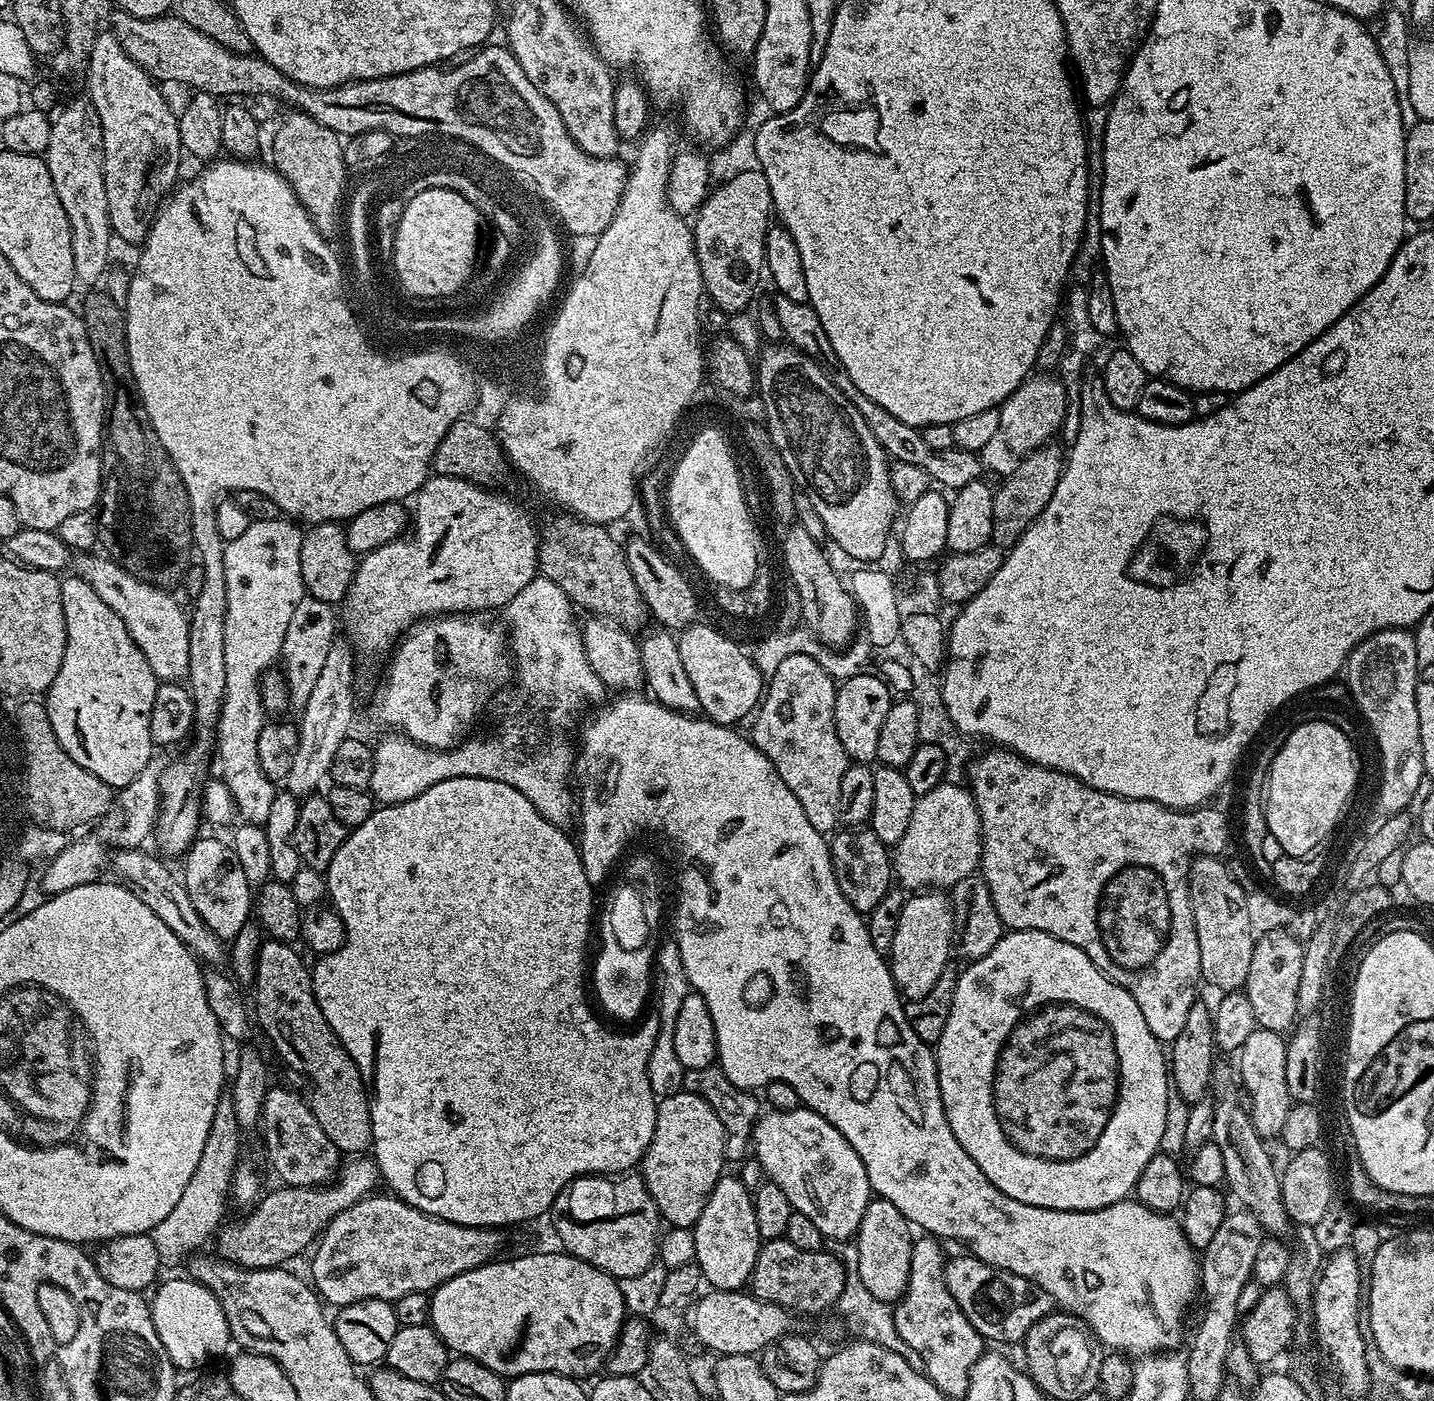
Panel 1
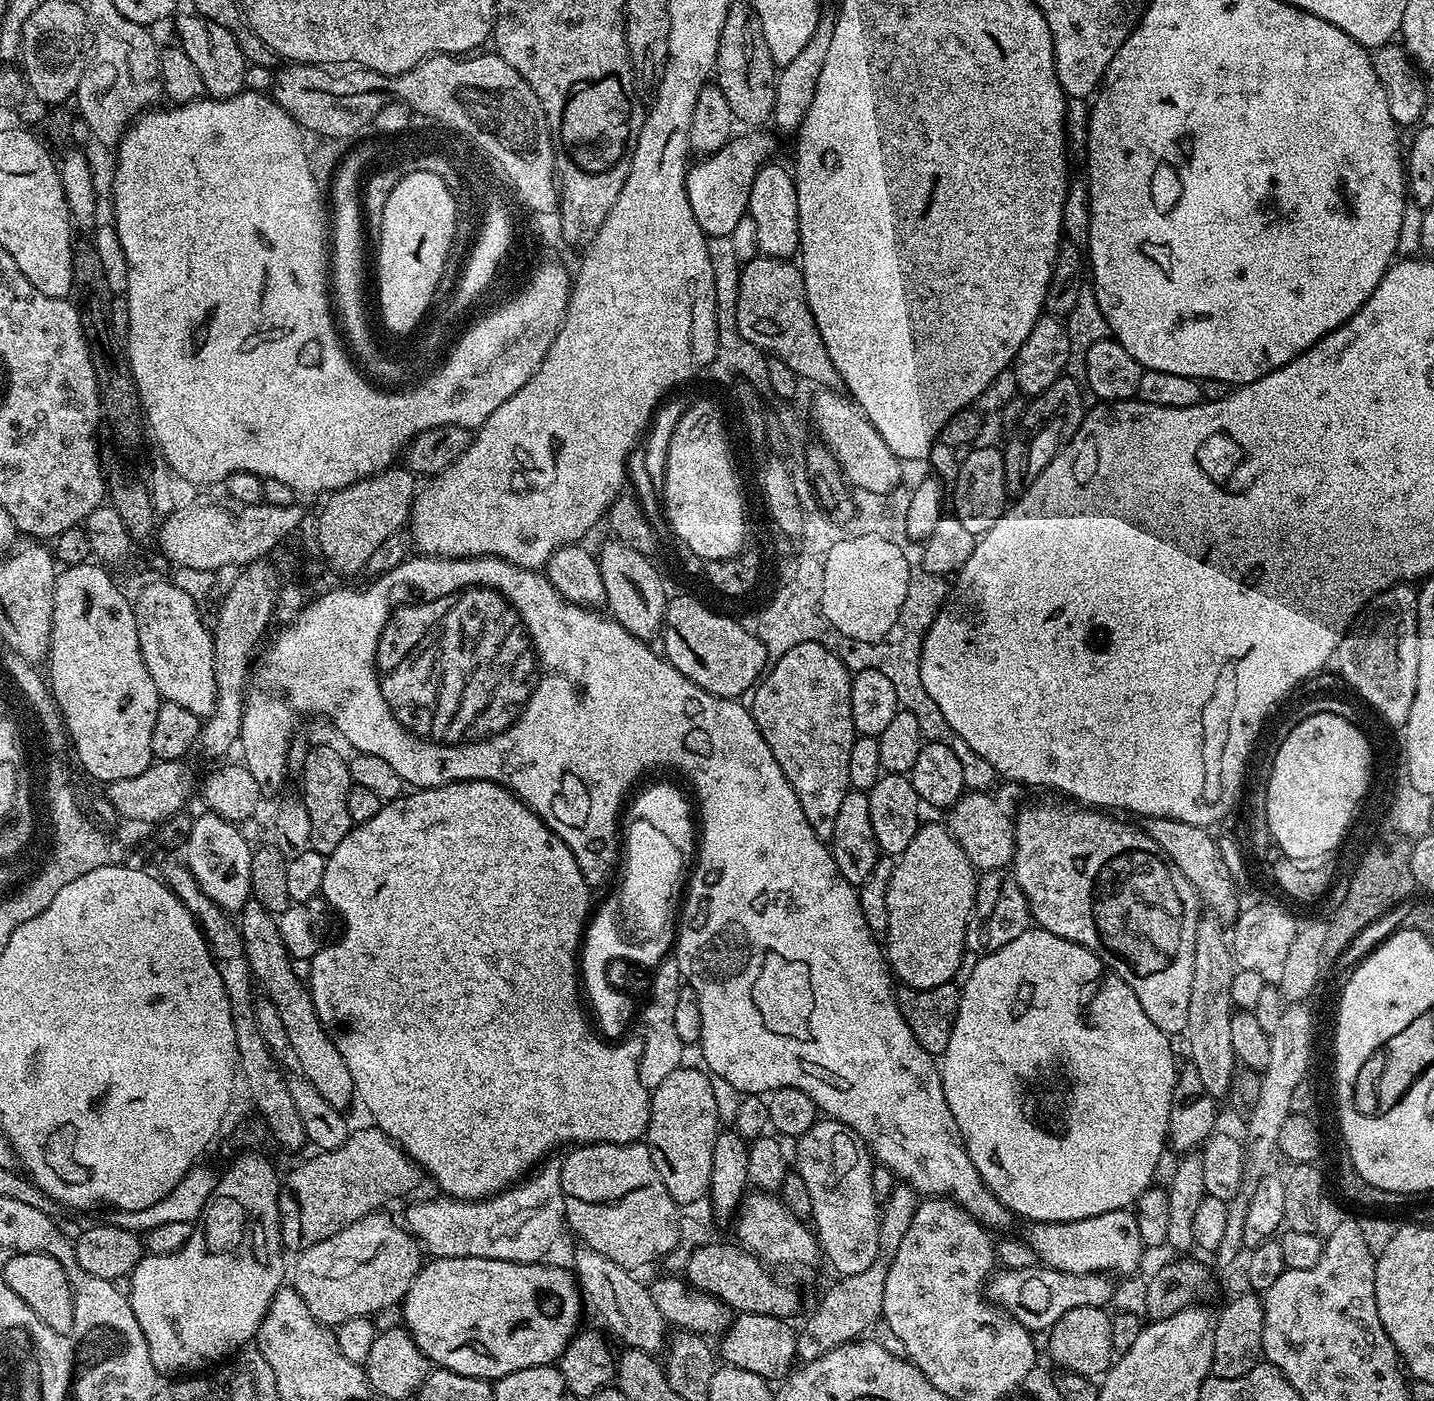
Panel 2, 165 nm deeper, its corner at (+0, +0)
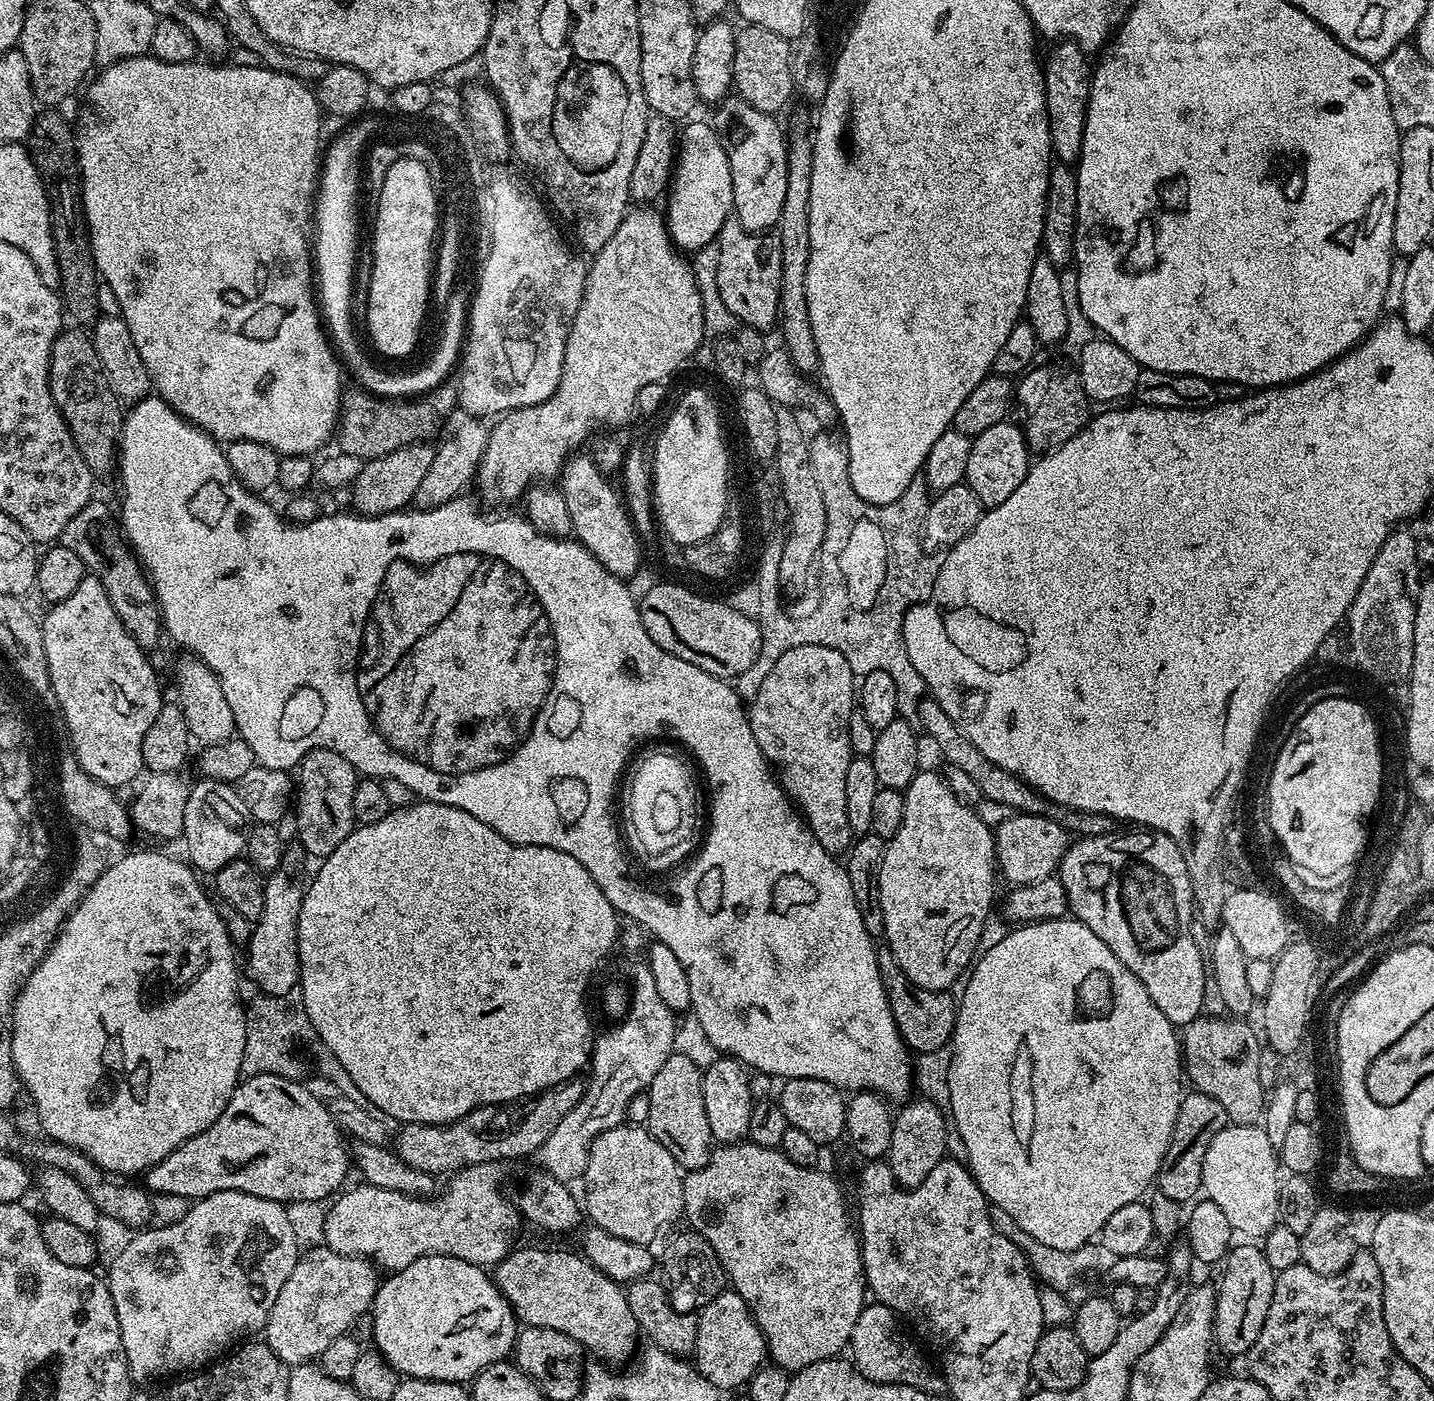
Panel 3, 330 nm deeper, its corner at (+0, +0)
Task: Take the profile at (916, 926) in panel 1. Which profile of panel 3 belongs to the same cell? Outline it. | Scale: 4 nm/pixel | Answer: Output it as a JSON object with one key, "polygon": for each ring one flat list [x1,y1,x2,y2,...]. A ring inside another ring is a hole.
{"polygon":[[939,771,917,772,903,793,902,826,898,826,898,834,885,843,882,870,878,874,884,915,883,939,910,982,926,990,942,992,951,989,951,984,969,971,981,947,980,935,984,932,984,923,992,912,992,899,996,896,996,837,976,808,968,808,954,798,954,790,950,790]]}

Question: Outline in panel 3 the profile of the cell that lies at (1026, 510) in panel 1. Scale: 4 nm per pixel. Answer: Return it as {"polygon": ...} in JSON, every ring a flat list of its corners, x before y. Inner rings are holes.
{"polygon":[[1048,364,1045,368,1033,367,1019,377,1014,388,1014,396,1024,407,1024,436,1028,439,1029,449,1036,454,1047,454,1061,448,1074,434,1087,426,1090,419,1090,401,1084,392,1079,371,1063,368,1060,364]]}

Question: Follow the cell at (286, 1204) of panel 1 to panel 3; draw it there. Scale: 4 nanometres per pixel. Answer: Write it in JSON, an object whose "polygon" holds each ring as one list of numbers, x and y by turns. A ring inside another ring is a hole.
{"polygon":[[573,1078,567,1080,565,1084,555,1084,553,1088,547,1088,545,1092,539,1093,531,1098,525,1099,523,1102,513,1102,510,1104,485,1104,483,1108,475,1108,474,1111,469,1112,460,1120,456,1120,453,1124,406,1124,399,1130,400,1133,395,1133,394,1142,396,1138,396,1144,394,1143,394,1151,396,1151,401,1158,402,1163,409,1164,416,1171,424,1171,426,1174,435,1178,441,1178,441,1176,447,1177,449,1174,455,1174,460,1172,464,1168,470,1166,478,1166,479,1164,500,1164,505,1162,504,1160,520,1160,523,1156,539,1153,540,1147,546,1142,546,1138,550,1138,550,1134,554,1134,554,1126,558,1126,558,1122,562,1122,562,1118,566,1118,566,1114,570,1114,570,1110,574,1110,575,1104,578,1102,578,1098,582,1098,584,1093,585,1081,580,1078]]}

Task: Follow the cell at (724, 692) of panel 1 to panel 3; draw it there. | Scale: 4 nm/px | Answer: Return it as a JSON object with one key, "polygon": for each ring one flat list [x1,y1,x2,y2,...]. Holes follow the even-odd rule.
{"polygon":[[656,588,651,595,646,592,639,597,640,617,654,642,662,650,673,652,682,662,691,662,698,670,717,676,720,680,731,681,743,671,750,670,761,650,756,627,738,614,723,599,716,598,711,603,695,599,680,588]]}

